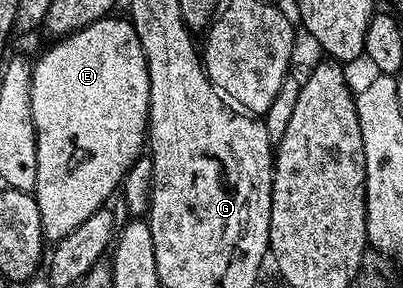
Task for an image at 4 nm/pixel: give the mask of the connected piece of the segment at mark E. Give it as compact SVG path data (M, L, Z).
M116 17L99 18L94 24L53 41L56 43L37 62L31 63L30 112L32 113L32 123L36 129L36 188L34 197L38 204L38 212L42 216L42 232L45 239L52 244L62 236L74 232L74 228L78 228L78 224L82 224L82 220L94 216L94 212L105 209L109 199L121 189L126 172L146 150L148 109L150 108L150 76L146 68L146 56L142 52L138 32L132 27L131 21L127 17Z

